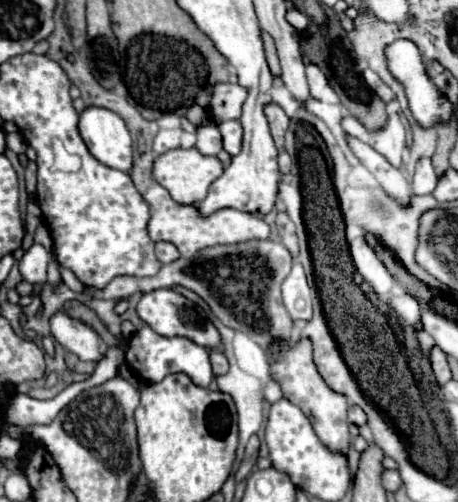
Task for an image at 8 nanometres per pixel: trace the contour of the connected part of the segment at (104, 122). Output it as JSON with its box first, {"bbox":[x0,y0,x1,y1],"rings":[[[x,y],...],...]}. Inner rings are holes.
{"bbox":[78,107,132,171],"rings":[[[86,107],[80,113],[78,131],[88,151],[104,165],[130,171],[132,139],[120,115],[104,107]]]}

